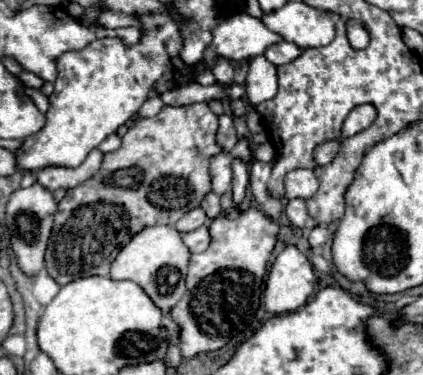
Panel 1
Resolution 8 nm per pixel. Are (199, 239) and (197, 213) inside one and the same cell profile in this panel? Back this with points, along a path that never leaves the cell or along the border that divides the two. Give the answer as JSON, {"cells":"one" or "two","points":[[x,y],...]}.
{"cells":"two","points":[[181,234],[185,234],[186,232],[193,232],[194,230],[197,230],[198,228],[201,228],[202,226],[208,224]]}

